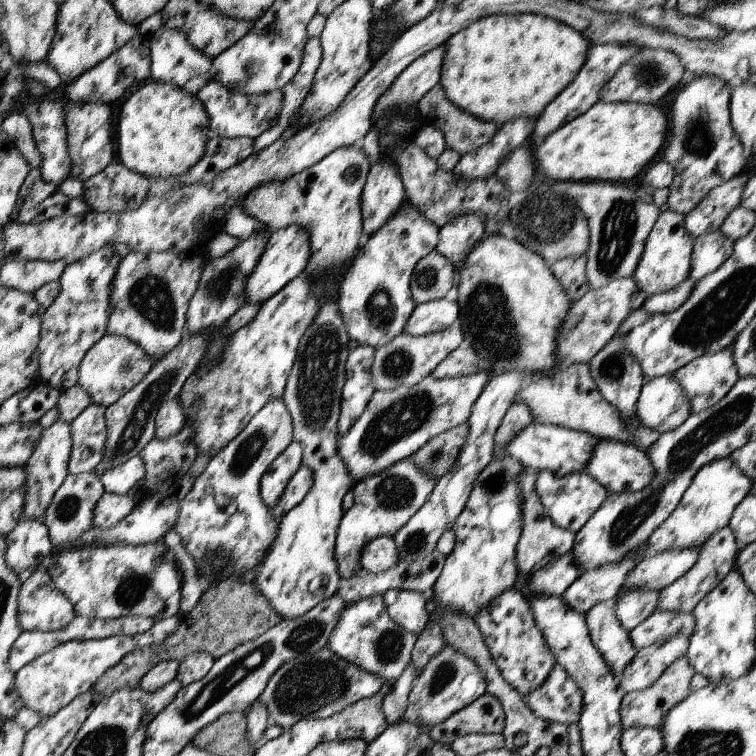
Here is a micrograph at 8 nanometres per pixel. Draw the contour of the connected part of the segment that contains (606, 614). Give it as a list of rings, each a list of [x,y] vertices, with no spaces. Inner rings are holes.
[[[608,601],[596,604],[586,612],[585,620],[596,650],[602,654],[614,674],[622,675],[637,651],[630,641],[629,633],[615,616],[614,604]]]

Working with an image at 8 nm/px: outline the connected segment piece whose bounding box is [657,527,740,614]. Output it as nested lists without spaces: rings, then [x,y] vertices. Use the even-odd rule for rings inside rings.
[[[729,527],[716,530],[712,537],[702,546],[696,565],[692,566],[679,580],[660,591],[658,610],[662,612],[667,610],[668,612],[673,612],[675,610],[676,612],[684,611],[686,614],[693,613],[694,608],[698,605],[697,603],[735,569],[738,552],[740,552],[740,548],[736,544],[732,530]]]

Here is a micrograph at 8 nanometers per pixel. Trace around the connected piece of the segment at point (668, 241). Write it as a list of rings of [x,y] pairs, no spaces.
[[[669,209],[666,212],[661,212],[660,217],[656,220],[656,225],[648,236],[642,258],[632,274],[638,289],[650,297],[658,292],[672,290],[682,280],[689,278],[693,240],[684,228],[684,215]]]

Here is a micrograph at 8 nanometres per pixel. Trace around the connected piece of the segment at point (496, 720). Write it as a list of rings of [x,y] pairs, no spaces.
[[[485,693],[460,712],[436,724],[428,731],[434,743],[450,746],[454,740],[467,734],[501,734],[504,729],[505,714],[496,696]]]

